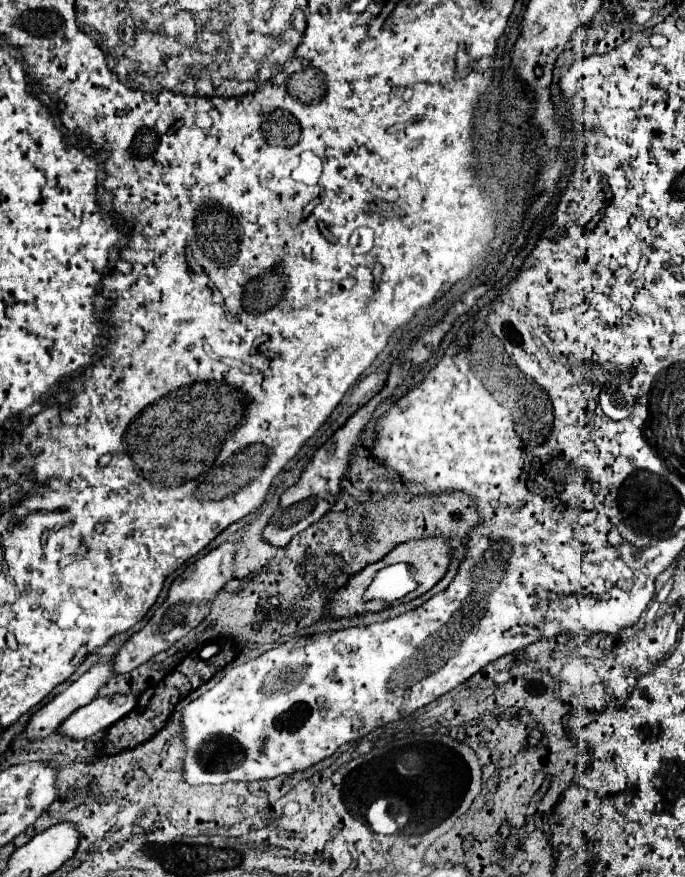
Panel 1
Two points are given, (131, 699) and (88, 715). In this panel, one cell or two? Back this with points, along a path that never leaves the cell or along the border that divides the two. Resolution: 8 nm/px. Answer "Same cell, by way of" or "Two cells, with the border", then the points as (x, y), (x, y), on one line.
Same cell, by way of (122, 710)

